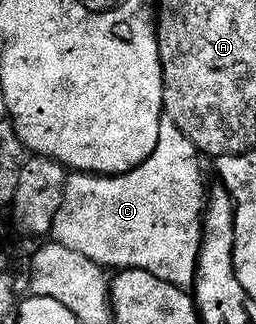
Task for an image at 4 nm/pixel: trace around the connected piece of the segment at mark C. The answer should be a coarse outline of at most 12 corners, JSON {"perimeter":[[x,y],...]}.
{"perimeter":[[162,117],[126,174],[73,172],[52,241],[197,280],[199,151]]}

